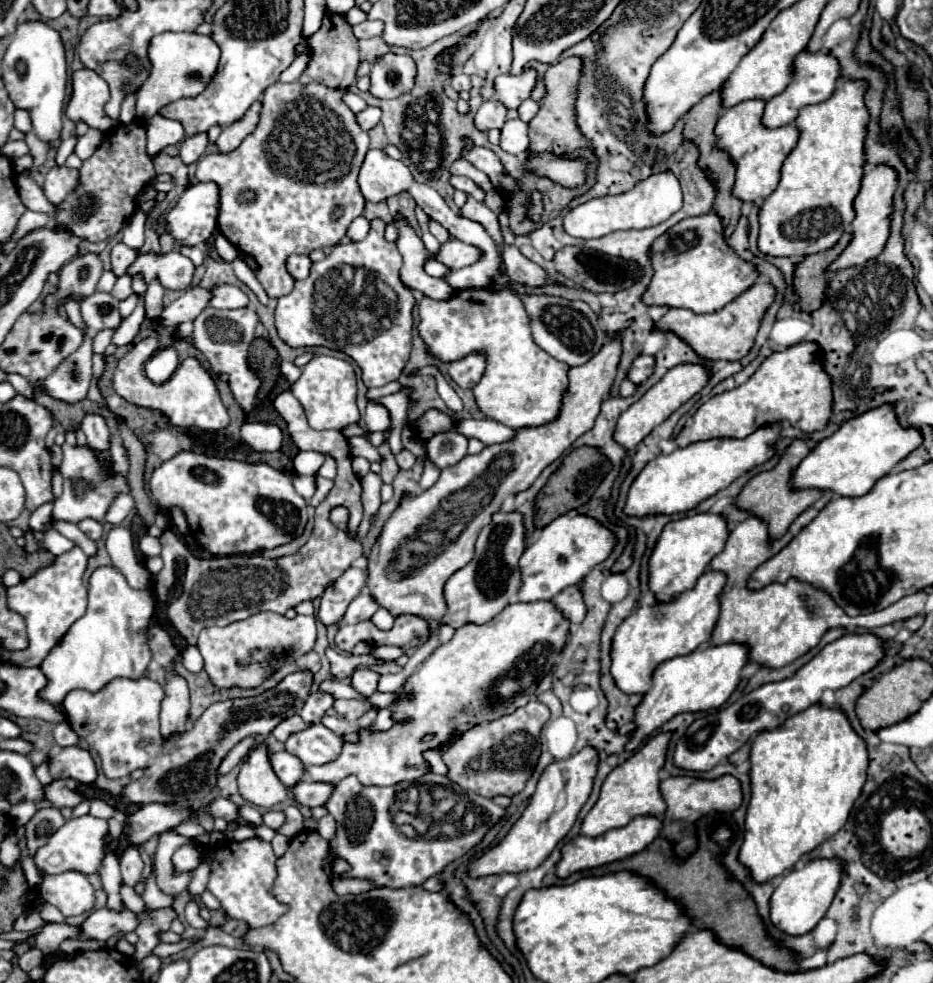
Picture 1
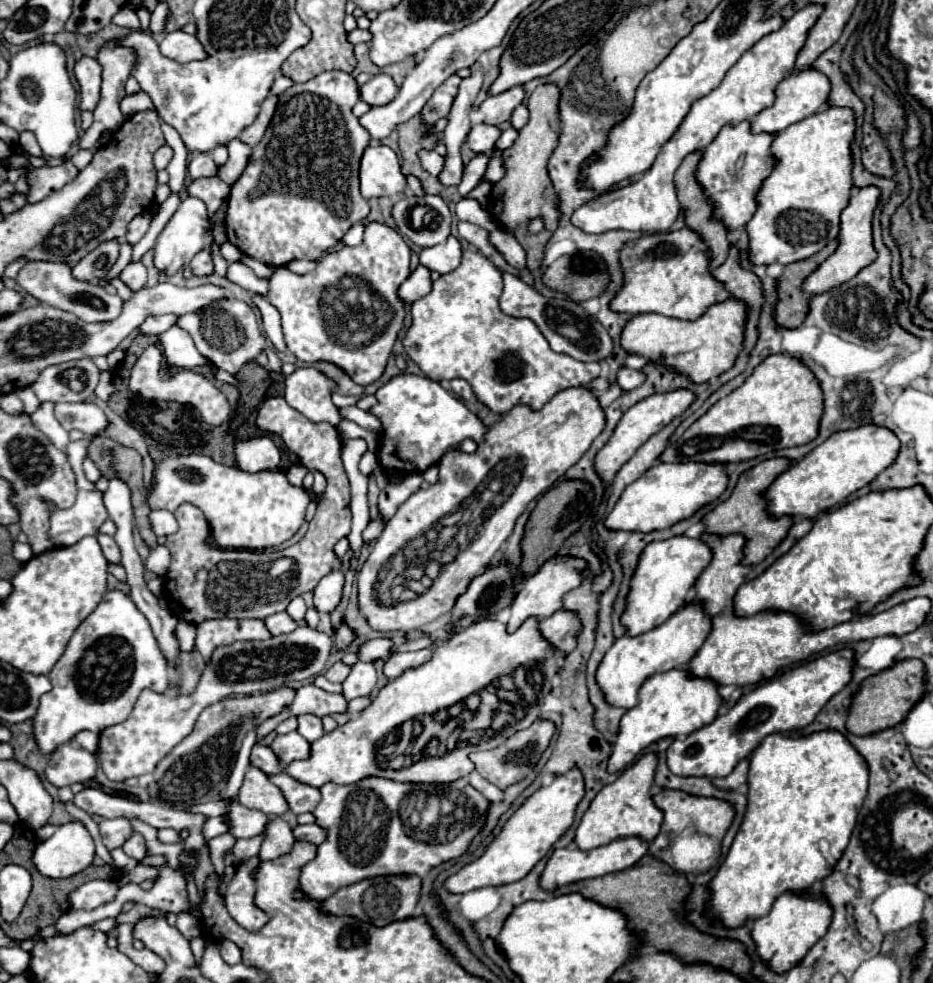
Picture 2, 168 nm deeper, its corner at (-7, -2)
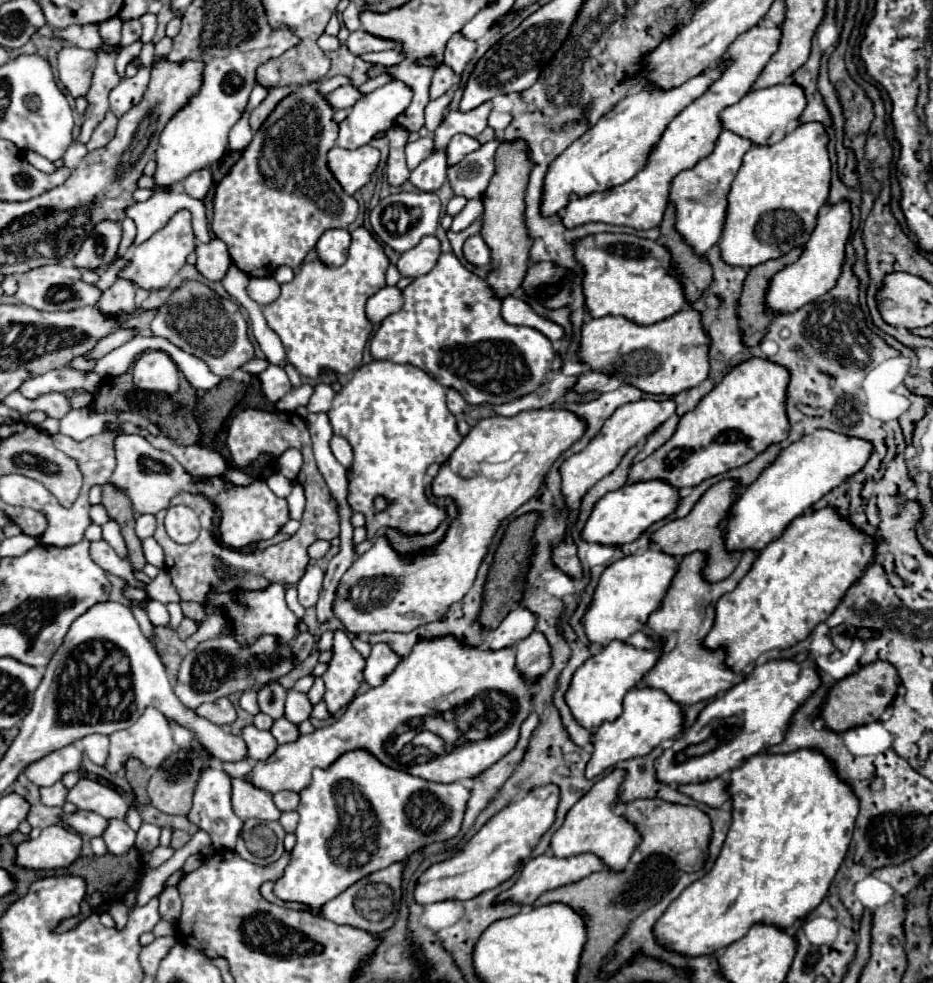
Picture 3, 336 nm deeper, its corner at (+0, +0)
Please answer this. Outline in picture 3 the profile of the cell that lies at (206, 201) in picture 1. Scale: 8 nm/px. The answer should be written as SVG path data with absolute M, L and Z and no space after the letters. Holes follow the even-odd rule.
M179 210L177 214L171 216L171 220L159 232L155 232L149 240L145 240L141 246L137 246L131 252L131 262L119 276L133 280L137 286L147 290L163 288L171 284L173 276L179 272L179 268L185 264L185 258L193 250L195 250L195 234L191 226L191 214L189 210Z

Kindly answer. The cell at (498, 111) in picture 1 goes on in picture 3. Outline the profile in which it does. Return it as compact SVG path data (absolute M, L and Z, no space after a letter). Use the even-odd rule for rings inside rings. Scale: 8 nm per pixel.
M455 134L447 146L447 158L449 158L449 166L461 162L467 154L471 154L473 150L477 150L481 144L477 138L467 136L467 134Z

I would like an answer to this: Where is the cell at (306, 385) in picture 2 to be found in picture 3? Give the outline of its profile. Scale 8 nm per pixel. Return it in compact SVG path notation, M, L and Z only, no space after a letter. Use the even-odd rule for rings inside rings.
M271 364L265 372L259 374L259 378L261 378L261 390L263 390L263 394L273 404L277 400L281 400L289 392L289 388L291 388L291 382L289 382L289 378L287 378L287 374L285 374L285 370L281 366L273 366Z

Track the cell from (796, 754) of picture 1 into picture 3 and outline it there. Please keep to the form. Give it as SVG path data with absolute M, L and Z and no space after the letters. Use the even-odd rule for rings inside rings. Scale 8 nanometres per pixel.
M803 748L789 754L751 756L731 770L729 782L733 822L715 866L701 880L685 888L655 924L657 940L687 956L715 954L745 936L755 922L789 928L797 918L805 918L827 896L835 870L847 854L859 810L859 798L851 784L837 774L835 764L819 750Z

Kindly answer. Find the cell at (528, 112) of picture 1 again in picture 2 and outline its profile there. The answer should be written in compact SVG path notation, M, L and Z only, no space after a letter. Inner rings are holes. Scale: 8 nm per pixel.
M520 104L518 108L514 108L512 118L510 118L510 124L512 124L512 128L520 130L520 128L526 126L526 120L528 120L528 108L524 104Z

